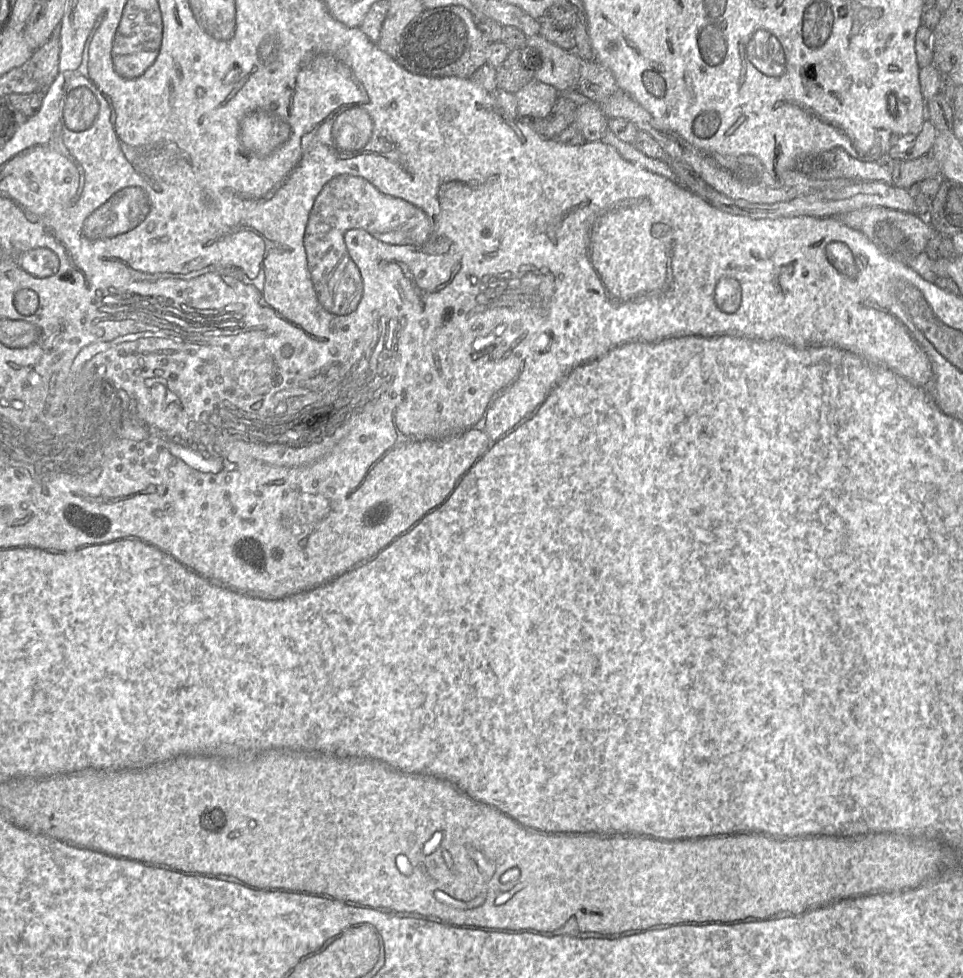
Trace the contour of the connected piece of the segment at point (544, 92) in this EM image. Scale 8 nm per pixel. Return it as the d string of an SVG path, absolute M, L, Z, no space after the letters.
M532 79L515 93L518 118L547 117L561 93L552 85Z

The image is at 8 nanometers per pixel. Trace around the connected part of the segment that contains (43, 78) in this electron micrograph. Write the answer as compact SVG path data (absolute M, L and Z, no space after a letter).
M51 37L41 47L34 50L26 65L26 72L35 80L40 89L46 89L58 74L60 41Z

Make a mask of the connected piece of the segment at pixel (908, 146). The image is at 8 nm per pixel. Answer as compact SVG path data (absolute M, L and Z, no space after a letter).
M925 119L919 134L900 137L889 150L889 156L900 160L913 160L931 152L937 130Z

